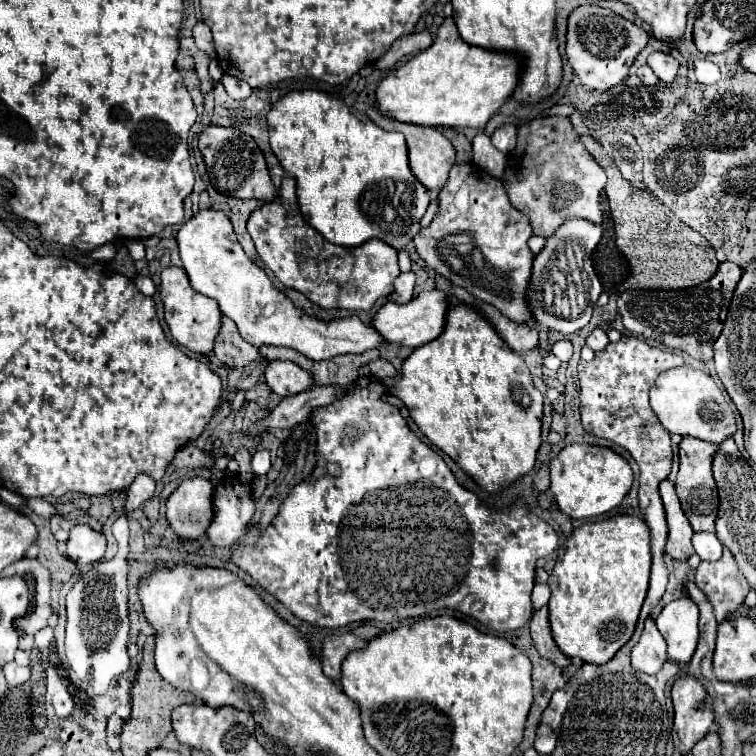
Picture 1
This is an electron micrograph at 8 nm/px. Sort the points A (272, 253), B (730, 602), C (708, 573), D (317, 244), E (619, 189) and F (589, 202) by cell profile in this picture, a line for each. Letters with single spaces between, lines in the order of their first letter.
A D
B C
E
F

